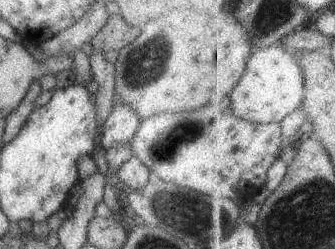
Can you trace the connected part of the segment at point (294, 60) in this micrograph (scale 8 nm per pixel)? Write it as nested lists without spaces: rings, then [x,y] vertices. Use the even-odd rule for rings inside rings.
[[[282,44],[258,49],[248,61],[246,76],[234,88],[228,98],[228,106],[238,118],[255,123],[279,123],[294,110],[304,107],[306,78],[300,66],[298,53]]]

